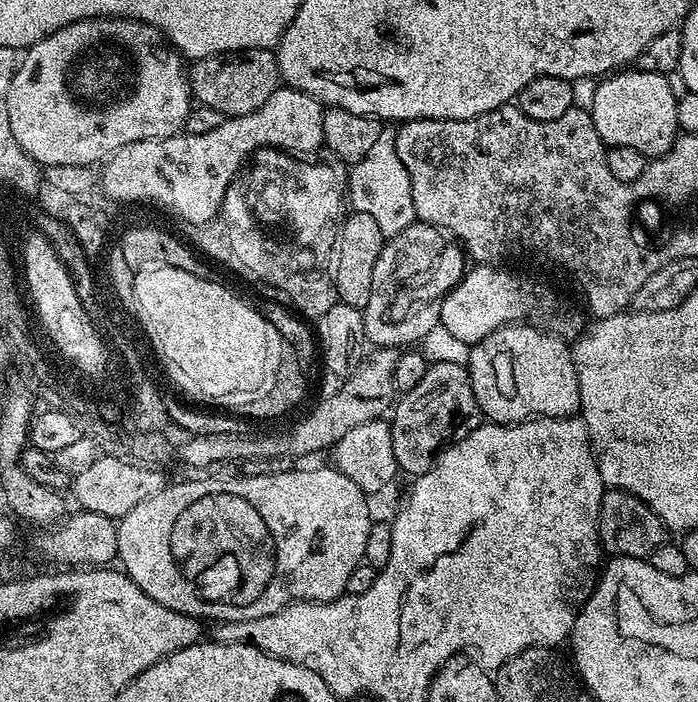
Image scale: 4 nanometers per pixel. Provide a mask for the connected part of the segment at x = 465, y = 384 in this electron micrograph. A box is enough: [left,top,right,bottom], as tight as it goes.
[390,362,477,478]

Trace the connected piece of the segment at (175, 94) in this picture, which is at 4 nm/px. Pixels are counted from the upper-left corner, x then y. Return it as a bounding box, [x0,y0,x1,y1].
[6,16,194,168]

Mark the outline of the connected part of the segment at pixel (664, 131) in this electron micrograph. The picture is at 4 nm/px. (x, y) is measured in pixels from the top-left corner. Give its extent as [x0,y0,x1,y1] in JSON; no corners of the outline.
[590,70,681,158]

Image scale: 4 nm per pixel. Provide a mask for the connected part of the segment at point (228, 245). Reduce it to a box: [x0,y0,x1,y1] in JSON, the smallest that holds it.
[191,148,342,322]

